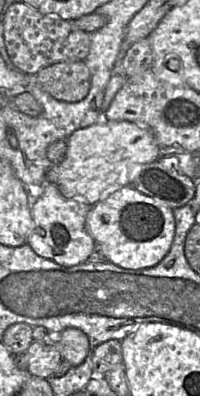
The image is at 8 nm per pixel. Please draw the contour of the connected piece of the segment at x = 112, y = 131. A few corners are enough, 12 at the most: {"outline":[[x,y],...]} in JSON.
{"outline":[[102,120],[74,131],[45,183],[89,205],[159,160],[148,128]]}

